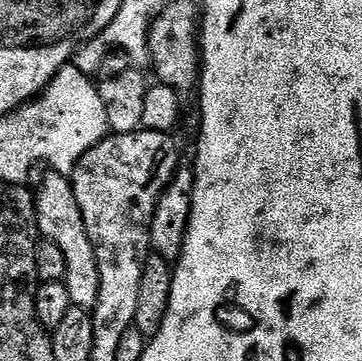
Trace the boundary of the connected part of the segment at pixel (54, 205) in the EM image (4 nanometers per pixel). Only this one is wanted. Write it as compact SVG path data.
M46 172L41 186L36 186L37 228L40 236L50 241L66 259L64 283L71 295L74 309L93 310L99 299L99 263L95 259L95 251L91 247L91 239L87 235L87 227L83 223L83 211L79 211L79 203L75 199L73 182L66 174Z

